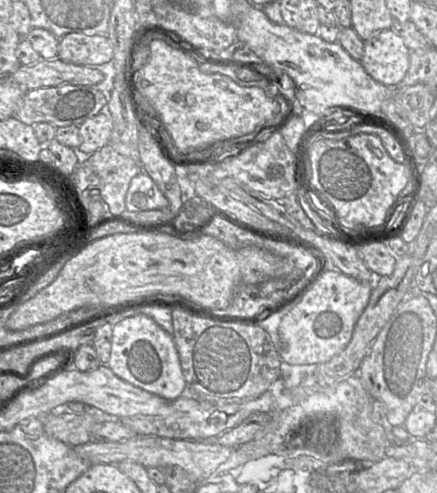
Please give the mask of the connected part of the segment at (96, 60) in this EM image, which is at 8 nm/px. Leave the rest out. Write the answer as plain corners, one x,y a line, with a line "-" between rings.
67,34
59,39
58,58
75,65
103,66
112,59
112,47
105,36

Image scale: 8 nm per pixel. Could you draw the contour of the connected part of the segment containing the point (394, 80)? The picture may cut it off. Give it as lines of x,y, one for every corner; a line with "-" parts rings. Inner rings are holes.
382,30
364,41
360,62
374,80
396,88
410,66
410,50
395,31

